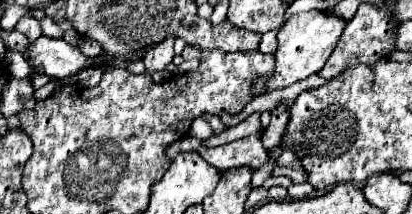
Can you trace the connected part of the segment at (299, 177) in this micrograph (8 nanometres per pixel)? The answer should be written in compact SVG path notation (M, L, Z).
M277 169L273 171L273 175L287 175L293 179L293 183L307 183L307 171L305 169L299 169L299 171L291 171L291 169Z

